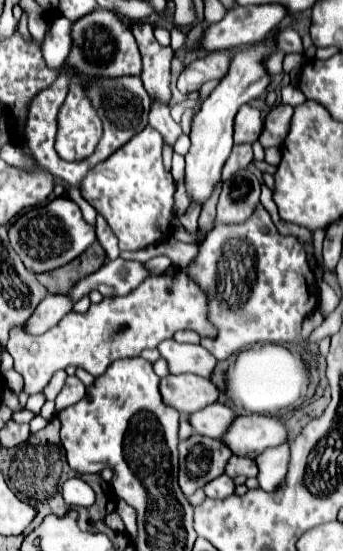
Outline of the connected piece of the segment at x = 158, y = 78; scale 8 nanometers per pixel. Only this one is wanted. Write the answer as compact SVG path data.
M135 23L131 27L139 53L141 53L141 81L145 91L149 93L153 103L169 103L171 101L171 59L173 59L173 49L163 47L157 43L153 35L153 27L149 23Z

